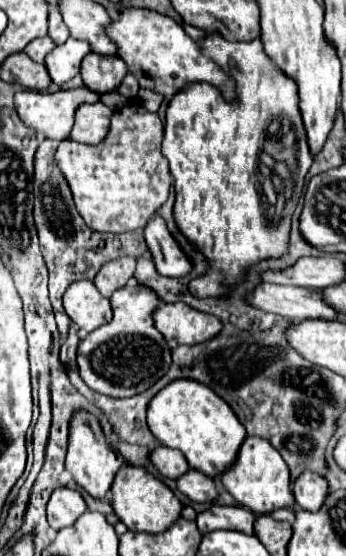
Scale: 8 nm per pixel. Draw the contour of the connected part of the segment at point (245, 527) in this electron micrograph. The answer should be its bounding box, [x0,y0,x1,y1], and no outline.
[196,505,254,535]

